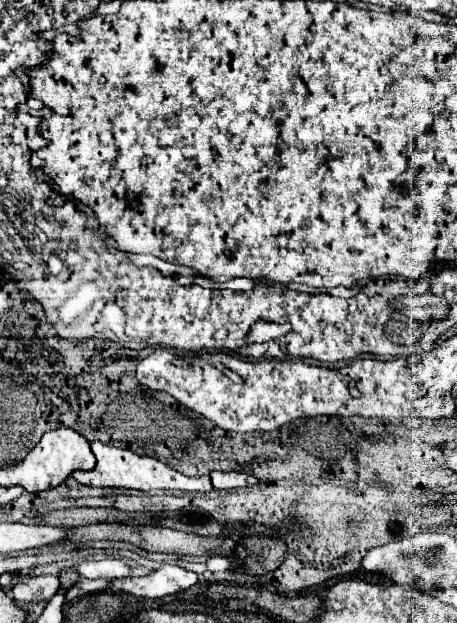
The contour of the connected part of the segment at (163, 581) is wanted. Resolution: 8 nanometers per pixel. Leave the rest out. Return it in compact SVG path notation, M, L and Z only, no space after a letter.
M163 565L143 577L113 579L107 585L107 591L127 593L139 599L161 599L165 595L185 591L195 583L197 583L197 573L185 571L177 565Z

